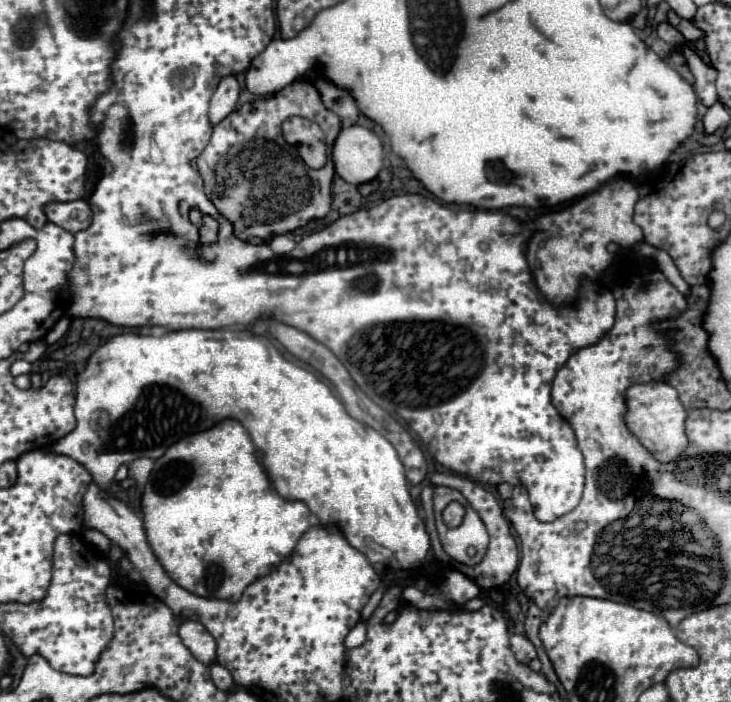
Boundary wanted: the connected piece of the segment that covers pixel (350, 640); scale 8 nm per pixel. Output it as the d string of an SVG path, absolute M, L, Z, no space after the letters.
M361 620L361 622L357 622L357 624L351 628L349 636L345 638L345 646L347 646L347 648L357 648L357 646L361 646L361 644L365 642L365 634L367 634L367 626L365 626L365 620Z

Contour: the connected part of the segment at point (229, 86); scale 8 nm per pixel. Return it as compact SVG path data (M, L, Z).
M227 76L219 82L213 98L211 98L211 106L209 106L209 122L211 126L217 126L221 120L225 120L225 116L229 116L235 106L237 106L237 98L239 98L239 84L235 76Z

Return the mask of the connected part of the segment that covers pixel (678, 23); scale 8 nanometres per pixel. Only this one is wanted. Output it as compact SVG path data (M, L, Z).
M669 12L669 24L673 24L673 26L683 34L683 38L685 38L687 42L695 42L697 38L701 38L701 30L695 28L689 20L679 18L675 12Z

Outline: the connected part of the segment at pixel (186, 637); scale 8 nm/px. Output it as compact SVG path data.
M195 620L183 622L179 626L179 636L197 660L201 660L203 664L211 664L215 660L215 640L213 636L209 636L209 632L201 622Z

